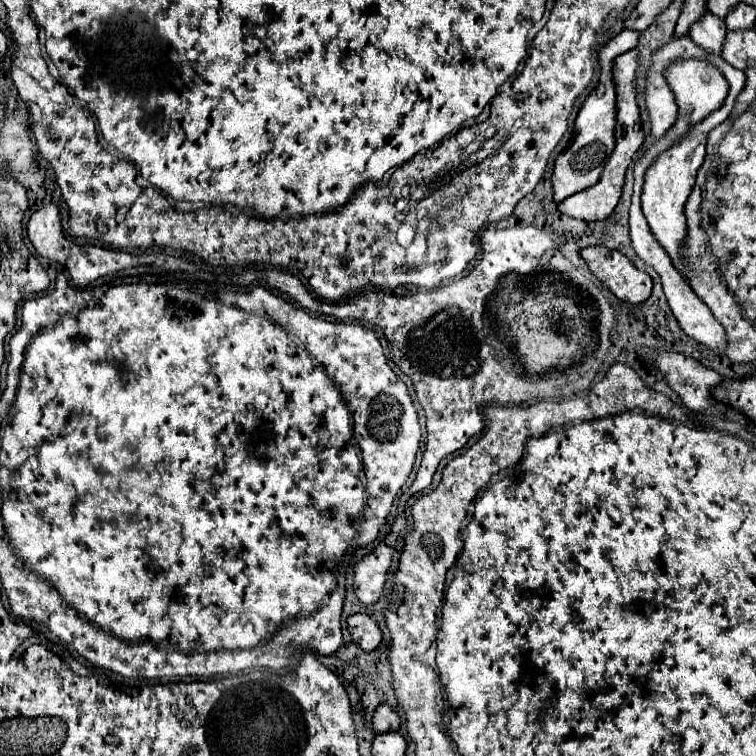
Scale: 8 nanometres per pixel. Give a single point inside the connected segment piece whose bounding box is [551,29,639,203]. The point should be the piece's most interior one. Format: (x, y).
(579, 166)

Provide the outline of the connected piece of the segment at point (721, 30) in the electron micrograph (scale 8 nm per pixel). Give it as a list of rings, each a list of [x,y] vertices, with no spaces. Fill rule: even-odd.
[[[711,11],[705,13],[705,19],[697,19],[697,23],[689,29],[689,37],[697,45],[701,45],[703,49],[709,49],[713,53],[721,53],[725,35],[727,35],[725,21],[713,17]]]

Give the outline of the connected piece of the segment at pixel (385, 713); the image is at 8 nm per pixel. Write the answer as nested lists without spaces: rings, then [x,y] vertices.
[[[379,705],[373,715],[373,731],[379,735],[397,729],[399,729],[399,715],[389,705]]]

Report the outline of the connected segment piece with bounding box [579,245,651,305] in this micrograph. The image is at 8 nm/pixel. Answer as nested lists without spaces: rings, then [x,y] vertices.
[[[603,245],[585,247],[579,251],[589,271],[621,301],[641,303],[651,295],[651,277],[639,271],[623,253]]]

